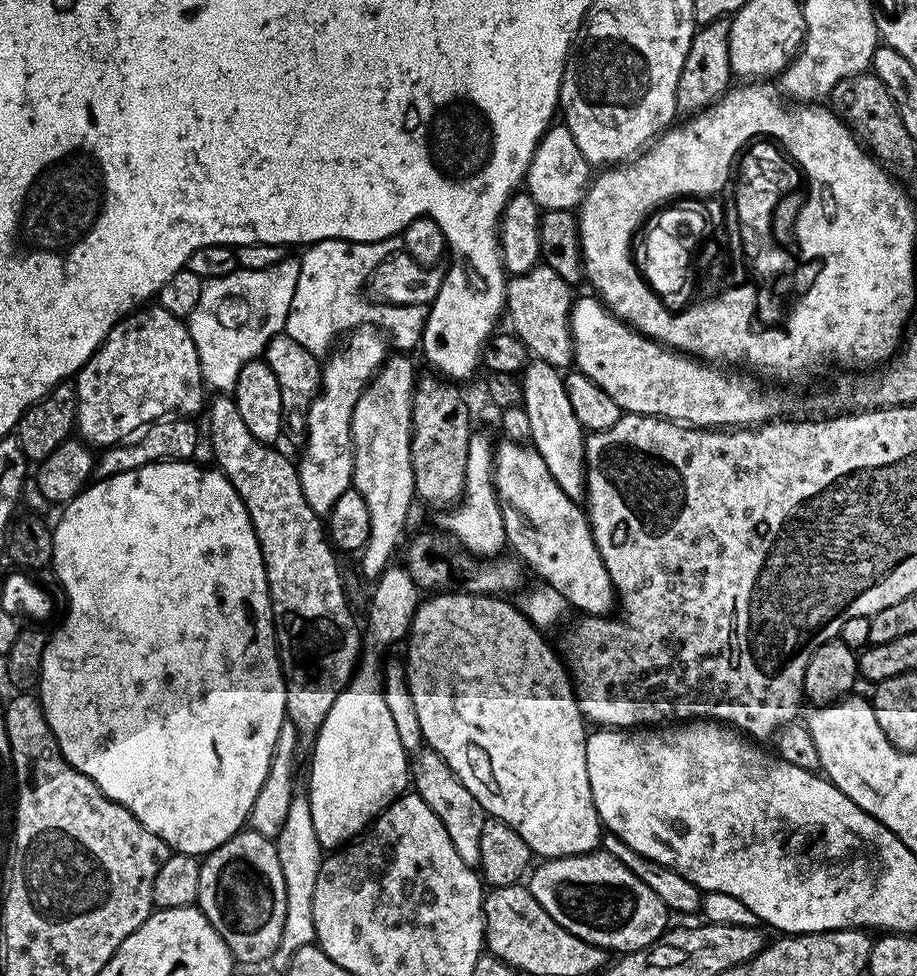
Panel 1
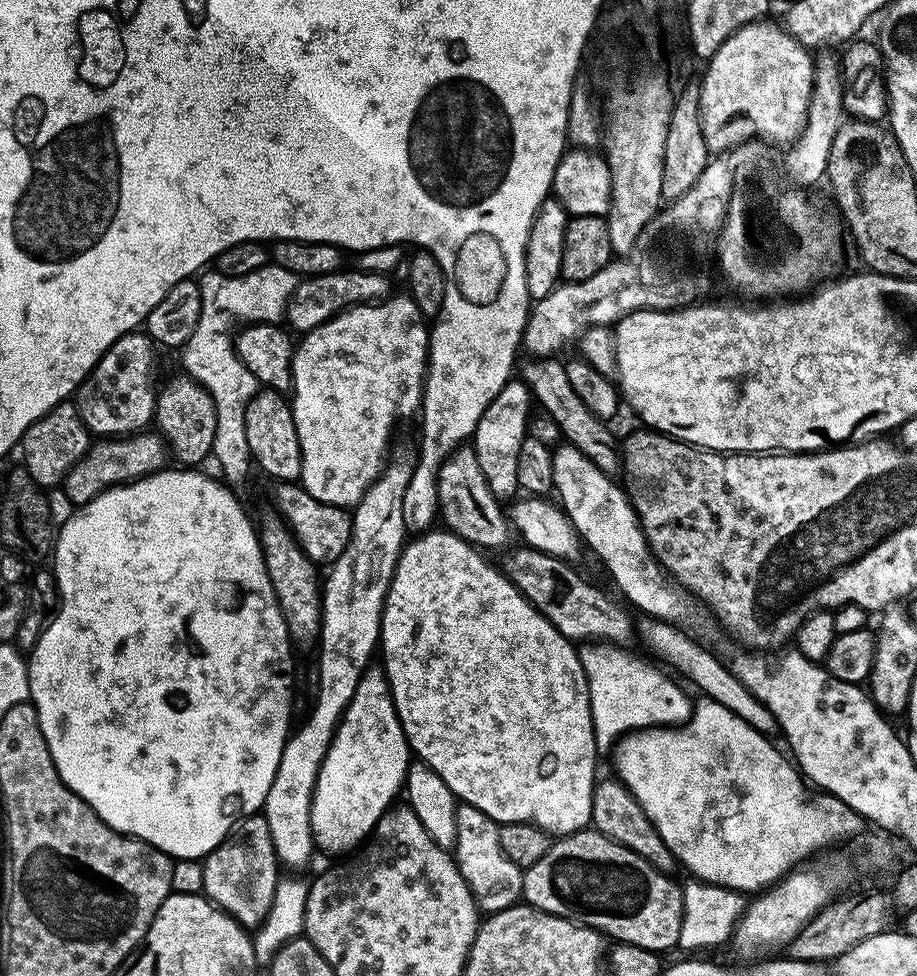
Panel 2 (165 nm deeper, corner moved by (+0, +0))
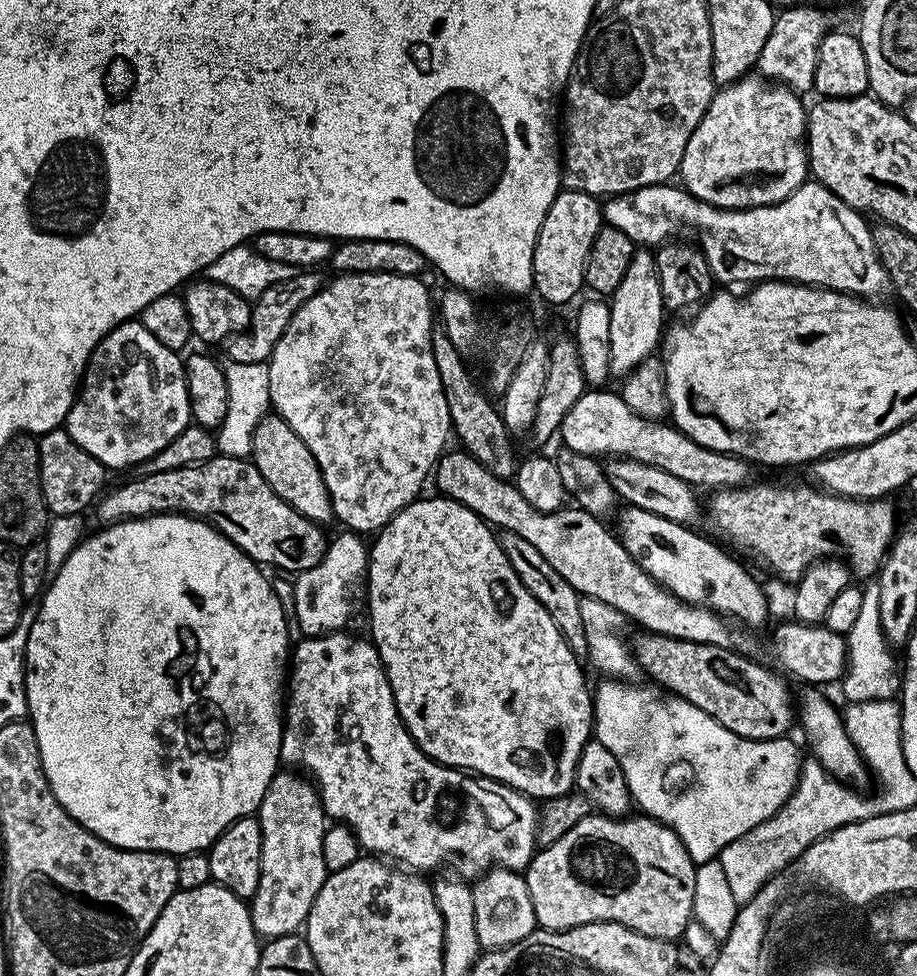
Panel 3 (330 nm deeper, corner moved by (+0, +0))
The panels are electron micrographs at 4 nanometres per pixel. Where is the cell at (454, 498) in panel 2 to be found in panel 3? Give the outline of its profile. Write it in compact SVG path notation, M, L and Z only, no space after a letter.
M500 532L498 539L506 558L510 558L510 566L514 566L526 590L530 590L533 598L548 611L550 618L554 618L554 626L558 626L572 651L581 658L587 657L586 631L583 630L579 605L580 593L574 590L574 586L570 586L570 582L566 582L566 578L562 578L562 574L558 574L558 570L554 570L554 566L550 566L550 562L546 562L546 558L542 558L542 554L532 543L526 542L526 538L513 532Z

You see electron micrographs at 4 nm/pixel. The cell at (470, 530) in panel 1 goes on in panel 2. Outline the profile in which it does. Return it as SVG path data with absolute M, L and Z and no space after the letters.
M509 382L505 388L498 390L494 402L486 406L486 414L478 418L476 435L470 441L471 447L476 450L478 466L482 466L482 474L486 474L490 490L501 502L517 499L521 491L518 482L518 450L522 450L522 442L528 435L528 423L533 408L534 397L529 392L528 385L523 382Z

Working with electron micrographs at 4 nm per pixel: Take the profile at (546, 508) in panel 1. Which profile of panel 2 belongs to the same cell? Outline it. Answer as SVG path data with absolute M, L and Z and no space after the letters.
M644 618L641 621L641 624L640 621L638 624L638 636L644 639L645 646L657 656L655 657L657 661L665 660L666 663L677 668L686 679L693 680L704 691L701 693L707 699L716 700L722 706L726 706L726 710L738 714L738 718L754 726L754 730L765 734L777 731L774 714L770 714L768 707L758 702L758 698L754 698L750 690L746 690L746 686L742 686L742 682L732 673L731 667L726 666L725 661L723 664L714 653L707 652L704 649L707 647L699 639L693 638L683 628L667 624L665 620Z

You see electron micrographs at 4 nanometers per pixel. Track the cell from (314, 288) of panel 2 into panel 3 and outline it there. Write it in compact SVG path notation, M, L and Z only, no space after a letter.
M300 270L297 271L294 278L290 278L286 282L278 282L274 286L262 290L262 294L255 297L254 303L251 305L252 321L248 328L227 341L227 359L239 364L262 364L268 361L272 356L274 346L278 346L278 338L282 338L282 334L286 334L286 326L290 326L290 318L294 318L298 306L302 306L302 302L314 298L314 294L320 292L322 287L320 274L316 270Z

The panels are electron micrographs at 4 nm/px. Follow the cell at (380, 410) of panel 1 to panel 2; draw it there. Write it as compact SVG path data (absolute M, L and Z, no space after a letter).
M400 456L385 467L369 488L363 489L362 495L352 512L352 537L342 550L339 558L327 569L328 577L322 580L320 598L320 665L316 668L316 705L308 716L308 721L297 727L289 735L282 750L282 758L278 762L278 774L274 774L274 782L270 782L270 794L266 794L262 815L270 830L272 845L276 851L276 859L285 869L304 868L314 853L312 843L312 827L310 826L310 810L312 795L318 778L318 770L326 758L326 750L330 750L330 742L334 738L336 728L344 717L346 706L350 706L350 698L354 698L354 690L358 690L358 682L362 674L373 663L372 655L377 655L380 642L380 615L384 609L384 599L388 596L388 587L396 569L396 563L406 543L406 529L402 522L402 498L406 494L406 482L410 482L410 474L414 463L413 457Z

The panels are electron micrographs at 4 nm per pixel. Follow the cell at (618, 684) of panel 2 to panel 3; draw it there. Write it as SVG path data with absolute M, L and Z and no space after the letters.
M604 678L600 681L602 681L601 684L597 688L595 685L594 688L595 739L600 740L602 746L606 746L606 750L610 750L610 754L614 754L619 758L624 777L626 778L626 786L630 790L635 807L643 815L650 816L653 820L658 820L666 827L672 828L674 834L678 834L678 838L690 854L693 864L699 866L717 859L727 844L742 838L747 832L754 830L760 824L765 824L792 796L792 792L800 780L802 755L800 756L795 742L788 740L789 737L787 735L779 736L777 740L744 740L738 734L726 730L726 726L722 726L714 718L710 718L710 714L706 714L706 710L698 710L698 706L686 702L681 696L668 694L665 695L666 698L663 700L662 697L656 696L657 689L655 687L652 687L653 689L639 688L639 683L625 682L619 679Z

